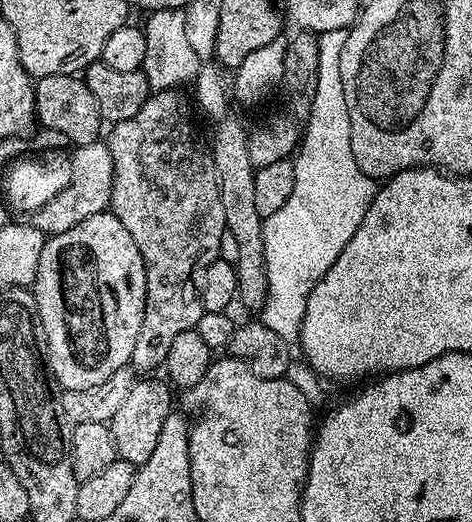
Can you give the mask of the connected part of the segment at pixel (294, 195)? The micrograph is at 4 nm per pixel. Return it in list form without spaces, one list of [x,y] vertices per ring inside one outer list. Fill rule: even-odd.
[[[348,30],[319,35],[319,75],[315,85],[315,101],[311,101],[311,117],[304,124],[299,150],[293,159],[295,189],[291,189],[291,197],[287,197],[283,209],[271,213],[271,217],[267,217],[261,224],[269,296],[265,298],[265,305],[259,312],[259,321],[267,325],[267,329],[279,333],[279,337],[283,337],[283,341],[290,345],[296,344],[301,338],[301,326],[311,289],[315,289],[327,269],[335,265],[335,257],[343,253],[347,241],[355,237],[355,229],[359,229],[363,217],[367,217],[367,209],[371,209],[371,201],[377,195],[379,186],[378,180],[359,169],[355,153],[351,153],[351,117],[347,113],[347,97],[343,97],[343,81],[339,73],[339,53],[343,53],[348,36]]]

